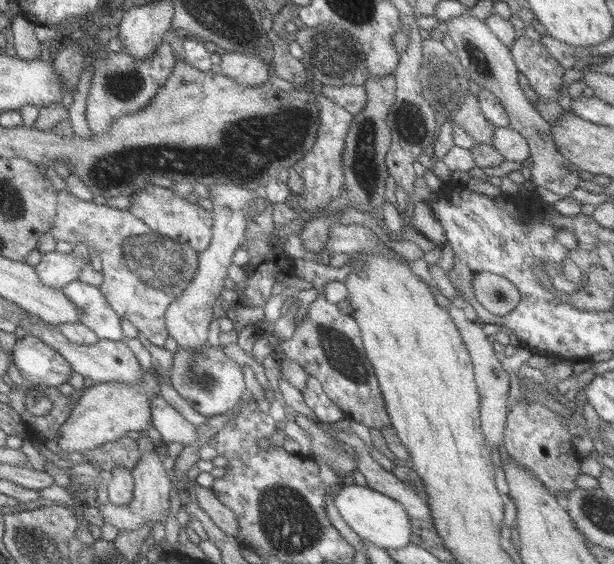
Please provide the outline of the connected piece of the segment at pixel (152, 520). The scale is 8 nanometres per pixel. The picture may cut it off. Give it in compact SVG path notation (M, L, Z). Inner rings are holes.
M153 449L150 452L138 455L134 467L130 469L133 477L133 494L132 499L125 505L119 506L111 503L100 504L97 508L101 513L103 523L110 523L116 531L132 531L143 525L156 525L156 523L165 523L168 517L168 509L170 502L168 501L168 492L170 491L170 483L168 476L164 473L162 467L163 457L165 456L163 449Z

